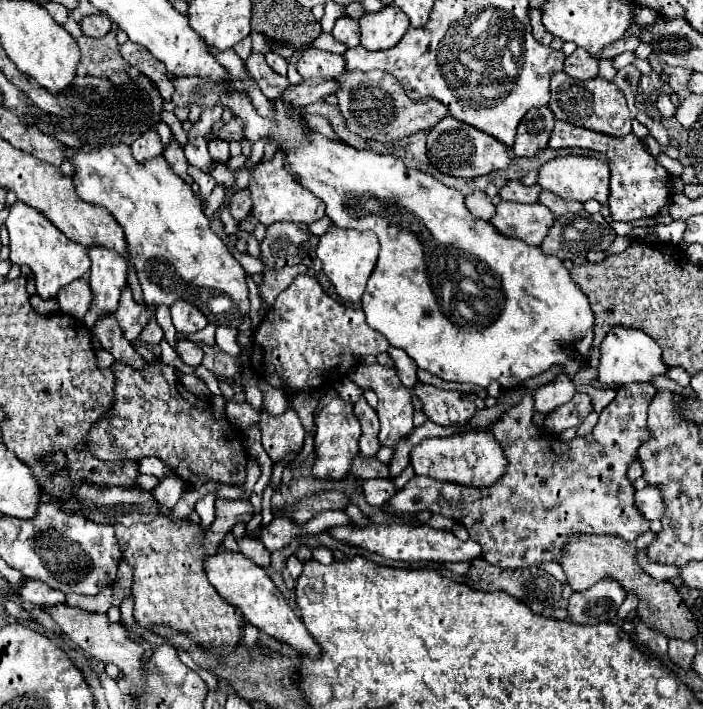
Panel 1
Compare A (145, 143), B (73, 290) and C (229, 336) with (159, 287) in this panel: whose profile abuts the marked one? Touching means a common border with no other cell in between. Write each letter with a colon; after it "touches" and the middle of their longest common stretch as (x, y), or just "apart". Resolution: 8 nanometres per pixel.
A: touches (145, 160)
B: apart
C: touches (227, 327)

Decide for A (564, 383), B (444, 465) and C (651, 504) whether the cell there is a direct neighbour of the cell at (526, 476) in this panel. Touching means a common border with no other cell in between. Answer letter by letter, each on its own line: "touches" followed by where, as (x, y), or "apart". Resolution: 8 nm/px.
A: touches (533, 403)
B: touches (468, 485)
C: touches (637, 510)

